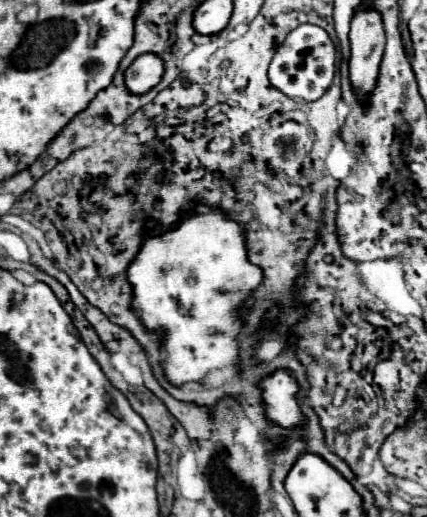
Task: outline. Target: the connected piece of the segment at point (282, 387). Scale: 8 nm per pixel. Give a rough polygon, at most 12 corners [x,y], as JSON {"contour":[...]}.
{"contour":[[288,371],[262,383],[266,413],[282,427],[304,423]]}

